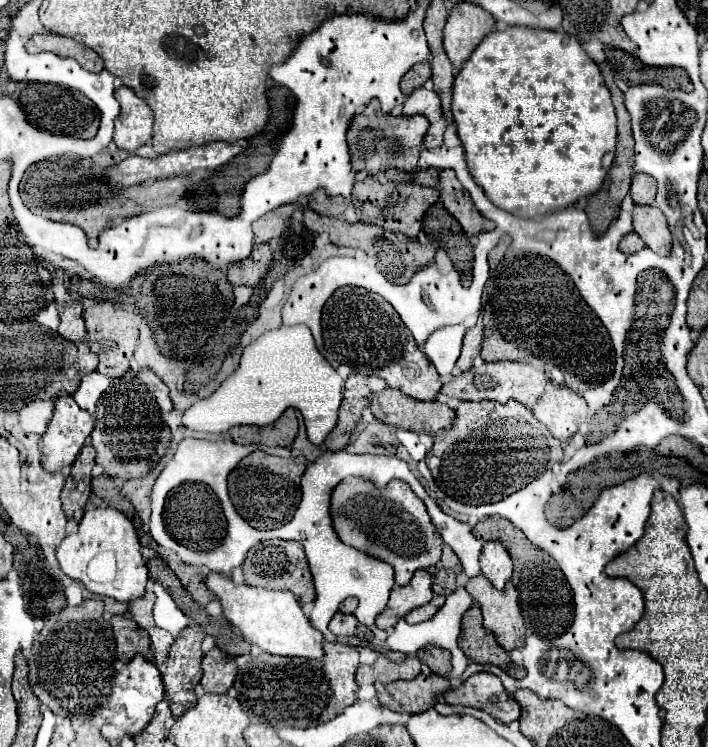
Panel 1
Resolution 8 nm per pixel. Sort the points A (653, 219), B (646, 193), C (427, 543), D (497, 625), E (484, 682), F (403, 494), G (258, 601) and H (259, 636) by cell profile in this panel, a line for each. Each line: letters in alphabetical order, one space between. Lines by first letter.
A
B
C F
D
E
G H

